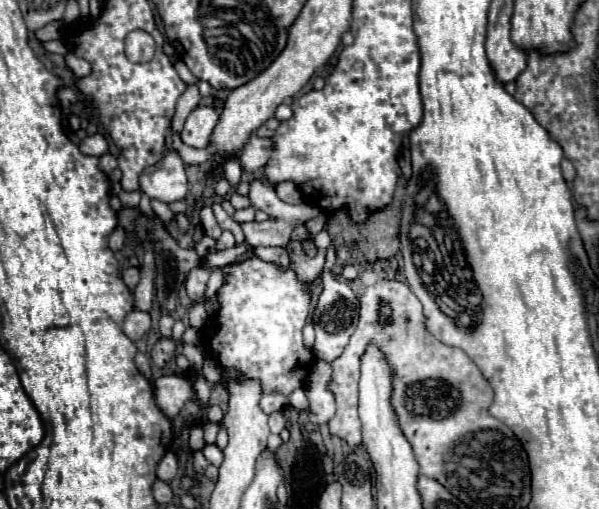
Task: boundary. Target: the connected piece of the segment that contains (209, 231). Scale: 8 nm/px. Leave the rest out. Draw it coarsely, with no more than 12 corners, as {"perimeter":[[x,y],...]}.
{"perimeter":[[206,206],[200,210],[205,234],[218,240],[222,229]]}

